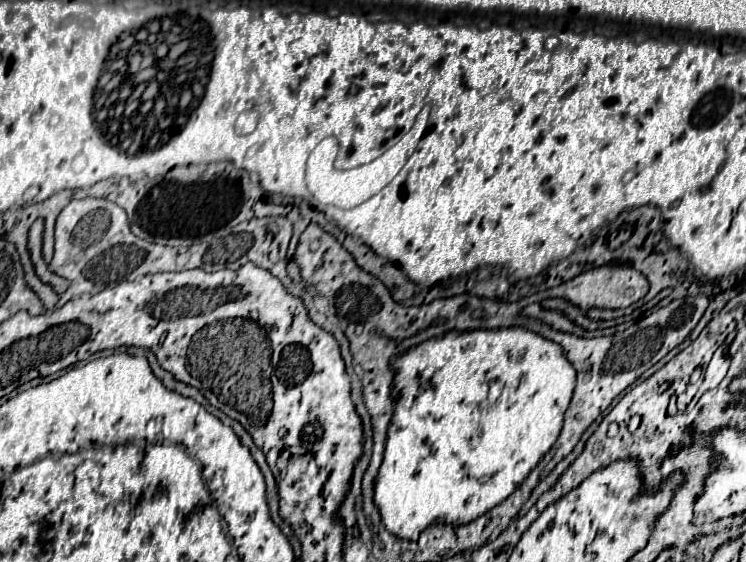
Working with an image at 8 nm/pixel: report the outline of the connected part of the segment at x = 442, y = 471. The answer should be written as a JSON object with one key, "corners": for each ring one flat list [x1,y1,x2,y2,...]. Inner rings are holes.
{"corners":[[505,328,505,330,477,330,477,332,449,332,443,338,433,338,417,348,409,350,407,354,399,356,393,360,393,370,395,370,395,414,391,418,389,434,387,434,387,446,385,446,385,458,375,482,375,504,381,510,383,524,385,528,395,534,397,538,403,540,417,540,419,532,427,528,433,522,447,522,447,524,465,524,475,520,477,516,485,514,499,502,503,502,525,478,527,474,537,466,541,456,553,446,553,442,559,436,561,424,563,424,563,414,569,406,573,386,575,386,575,370,567,362,567,358,561,352,561,346,545,340,529,330,523,328],[519,350,525,350,525,356,517,360]]}

